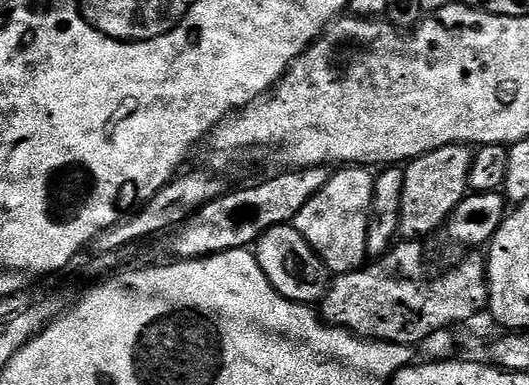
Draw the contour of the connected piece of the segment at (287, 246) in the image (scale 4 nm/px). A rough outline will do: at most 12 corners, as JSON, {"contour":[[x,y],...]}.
{"contour":[[294,225],[269,228],[253,253],[269,284],[322,303],[332,275]]}

